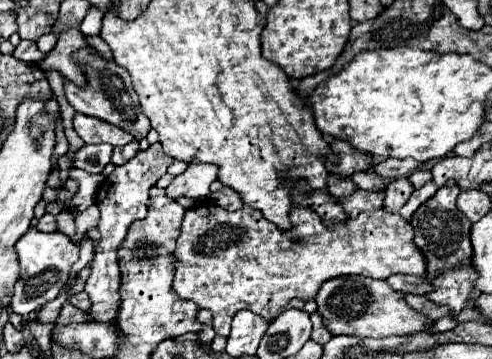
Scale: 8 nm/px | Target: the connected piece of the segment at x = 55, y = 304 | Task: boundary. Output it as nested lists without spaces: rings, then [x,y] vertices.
[[[69,291],[59,293],[59,297],[57,297],[57,299],[49,301],[49,303],[47,303],[47,305],[45,305],[45,307],[39,311],[39,315],[37,315],[39,323],[53,323],[53,321],[57,319],[57,315],[59,315],[61,305],[63,305],[67,299],[69,299]]]

